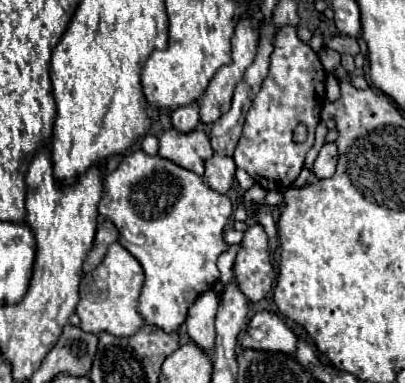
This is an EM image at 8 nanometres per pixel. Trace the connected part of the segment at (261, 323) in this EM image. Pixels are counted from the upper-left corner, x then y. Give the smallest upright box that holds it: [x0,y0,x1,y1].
[242,310,298,358]

